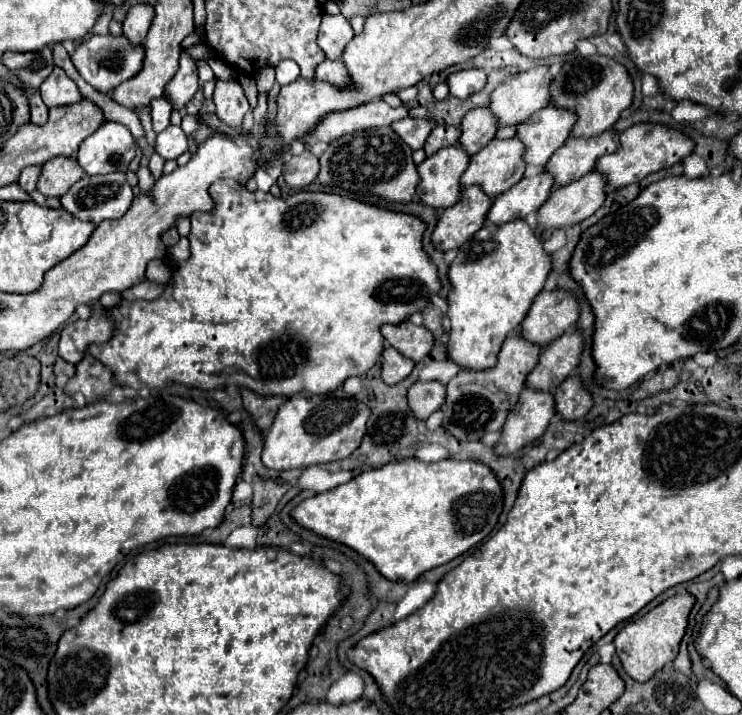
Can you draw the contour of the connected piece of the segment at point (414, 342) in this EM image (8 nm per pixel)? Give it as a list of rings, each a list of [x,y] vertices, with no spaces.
[[[402,322],[396,326],[388,324],[388,326],[384,326],[382,334],[384,334],[384,340],[392,348],[396,348],[400,354],[412,358],[414,362],[424,360],[434,346],[432,332],[428,328],[416,326],[412,322]]]

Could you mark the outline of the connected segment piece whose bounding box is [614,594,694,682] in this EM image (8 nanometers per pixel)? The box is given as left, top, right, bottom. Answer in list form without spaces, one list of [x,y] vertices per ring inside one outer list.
[[[676,594],[668,600],[664,600],[660,606],[650,610],[638,620],[628,622],[614,638],[618,658],[624,666],[624,670],[638,682],[648,682],[658,670],[662,670],[664,664],[672,662],[678,656],[680,640],[688,626],[688,614],[694,606],[692,594]]]

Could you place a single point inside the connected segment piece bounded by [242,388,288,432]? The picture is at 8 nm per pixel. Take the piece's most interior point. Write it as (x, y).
(263, 408)

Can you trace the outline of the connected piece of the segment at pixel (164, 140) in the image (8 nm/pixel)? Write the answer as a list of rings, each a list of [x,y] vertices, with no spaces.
[[[168,126],[164,132],[156,136],[156,152],[164,160],[176,160],[186,150],[188,150],[188,140],[180,126]]]

